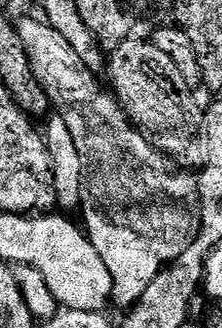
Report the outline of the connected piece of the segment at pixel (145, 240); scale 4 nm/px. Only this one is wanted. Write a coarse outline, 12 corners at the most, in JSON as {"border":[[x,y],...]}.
{"border":[[18,19],[126,312],[203,228],[199,178],[46,20]]}

